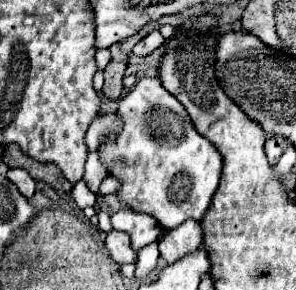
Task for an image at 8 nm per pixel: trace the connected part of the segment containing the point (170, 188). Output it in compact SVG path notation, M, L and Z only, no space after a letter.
M144 77L136 83L134 89L128 91L128 95L120 99L118 115L124 121L124 129L116 139L106 141L98 149L102 161L112 167L112 175L124 183L118 197L126 201L134 211L156 217L156 221L164 229L174 229L182 225L186 219L200 221L212 203L222 175L222 157L216 151L216 147L210 145L210 141L194 129L186 109L162 87L162 83L156 77Z

